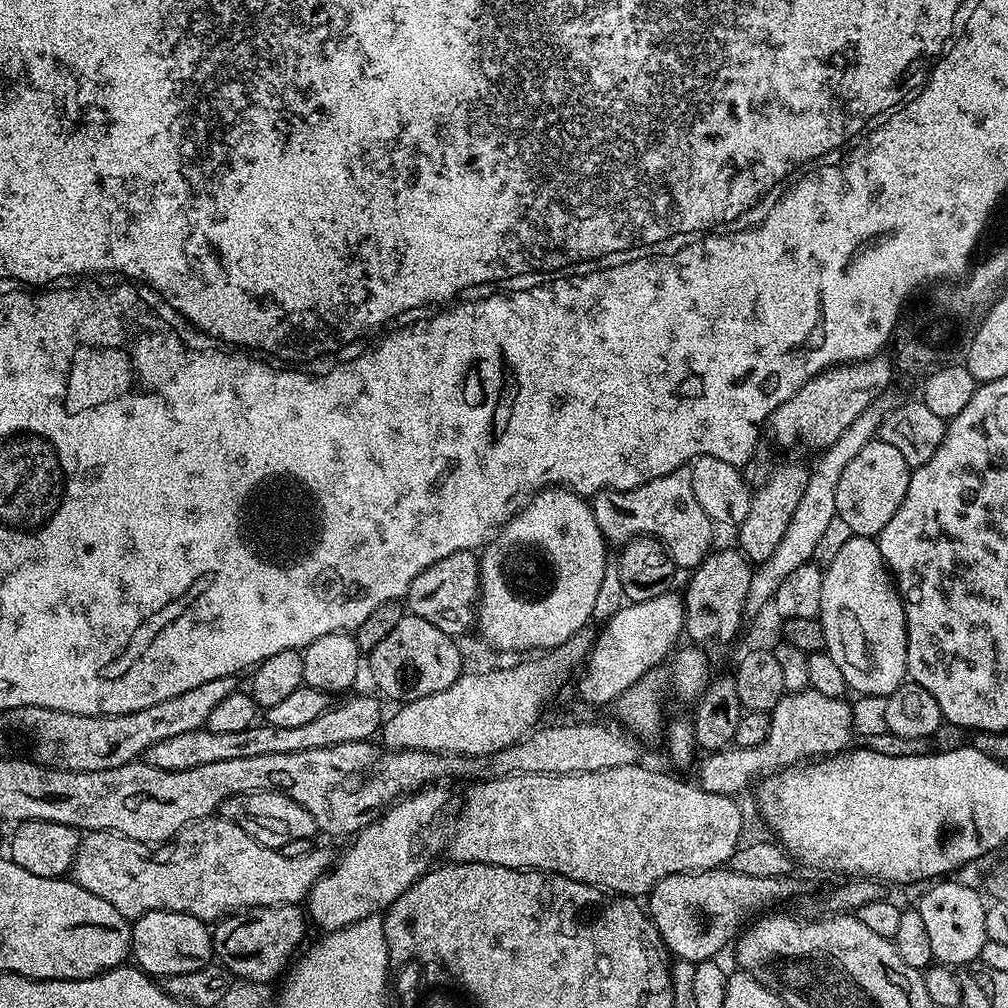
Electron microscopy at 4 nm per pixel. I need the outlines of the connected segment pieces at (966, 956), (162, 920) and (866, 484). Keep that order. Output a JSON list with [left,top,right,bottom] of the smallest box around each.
[[918,878,989,966],[130,910,213,978],[836,438,911,537]]

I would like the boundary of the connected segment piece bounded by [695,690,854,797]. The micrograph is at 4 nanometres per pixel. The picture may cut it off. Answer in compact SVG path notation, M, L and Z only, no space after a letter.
M811 690L802 692L789 692L785 694L777 704L772 707L770 713L772 721L770 722L770 734L764 739L763 744L750 746L749 748L738 748L729 746L723 751L712 750L707 753L704 761L699 761L695 769L695 779L698 781L698 787L707 792L722 794L723 796L735 797L736 792L744 792L757 781L765 776L771 776L772 773L780 771L781 768L791 768L807 761L809 758L823 758L831 756L837 752L843 752L849 747L853 739L852 730L852 705L844 698L826 698L826 694L818 694Z

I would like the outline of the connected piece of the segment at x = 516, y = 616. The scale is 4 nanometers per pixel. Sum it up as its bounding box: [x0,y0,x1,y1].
[478,486,607,652]

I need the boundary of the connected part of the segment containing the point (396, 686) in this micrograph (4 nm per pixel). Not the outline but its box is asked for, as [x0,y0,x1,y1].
[366,614,466,702]

